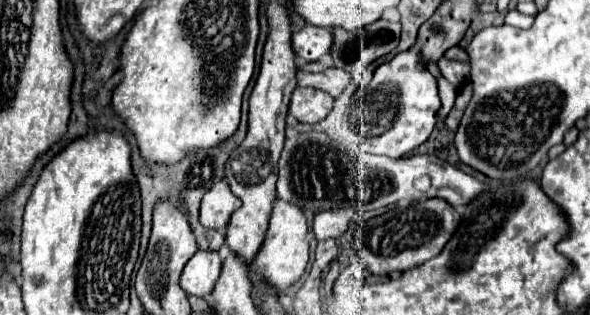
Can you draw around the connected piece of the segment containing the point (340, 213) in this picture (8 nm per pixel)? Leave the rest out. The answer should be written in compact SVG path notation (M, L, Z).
M329 209L329 211L321 211L315 215L313 221L313 233L317 241L323 239L331 239L331 237L339 237L341 233L347 231L351 219L355 217L355 209Z

